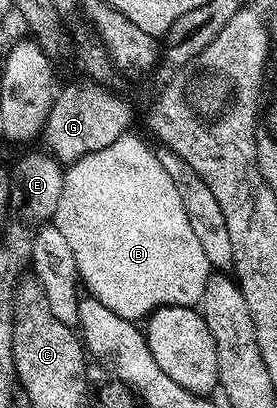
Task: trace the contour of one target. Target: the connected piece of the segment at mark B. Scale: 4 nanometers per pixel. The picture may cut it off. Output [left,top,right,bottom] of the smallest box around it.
[54,132,214,323]

